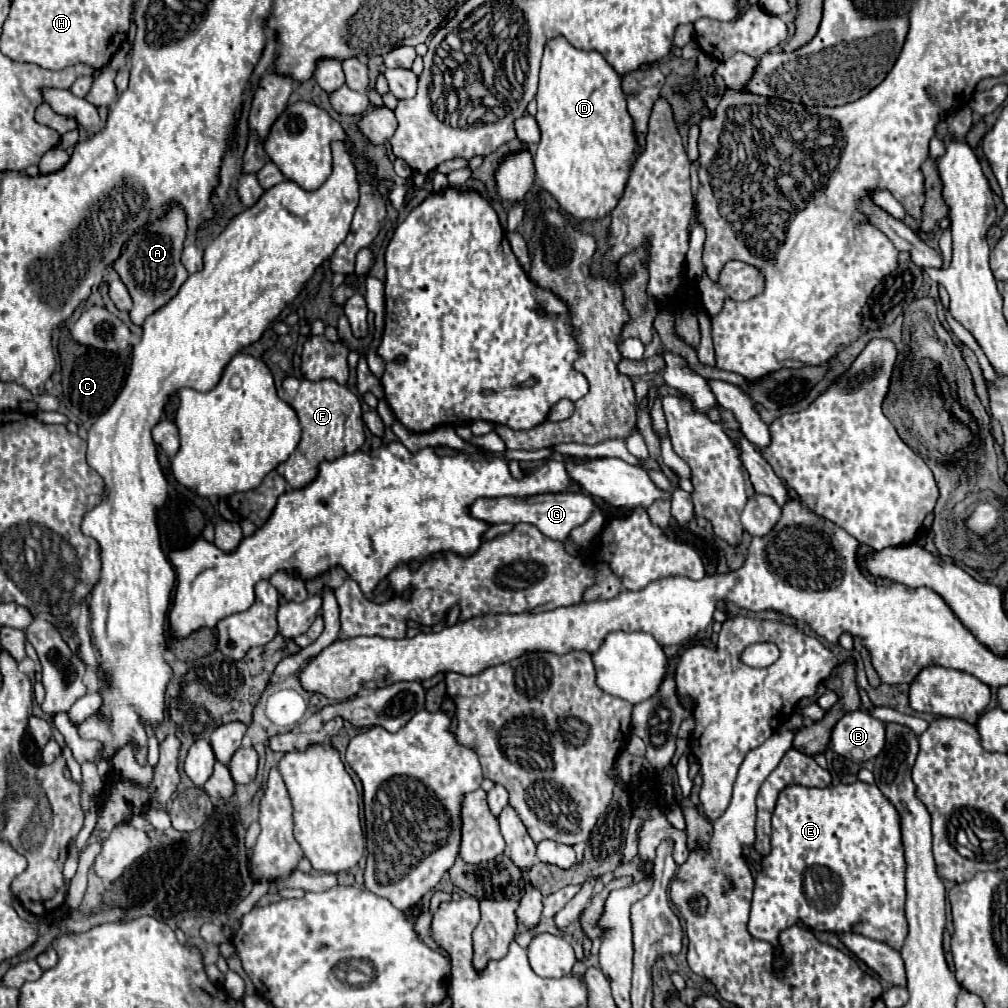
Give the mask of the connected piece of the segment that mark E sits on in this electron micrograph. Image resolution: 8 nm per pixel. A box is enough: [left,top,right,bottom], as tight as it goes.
[749,784,907,950]

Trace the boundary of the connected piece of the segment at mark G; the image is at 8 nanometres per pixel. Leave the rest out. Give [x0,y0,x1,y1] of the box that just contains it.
[471,492,597,540]

